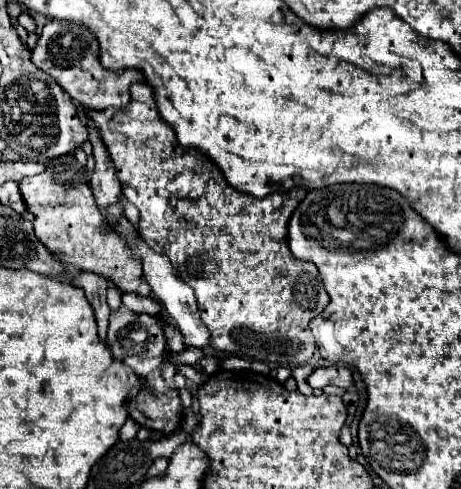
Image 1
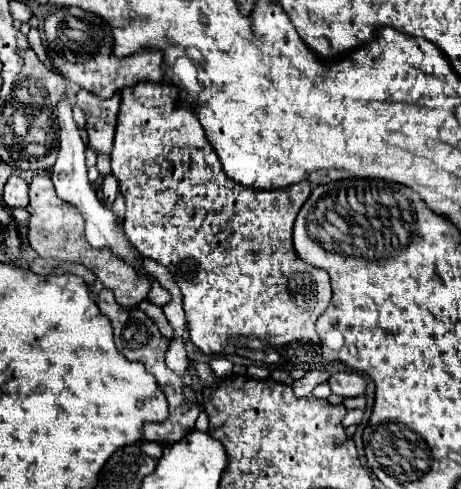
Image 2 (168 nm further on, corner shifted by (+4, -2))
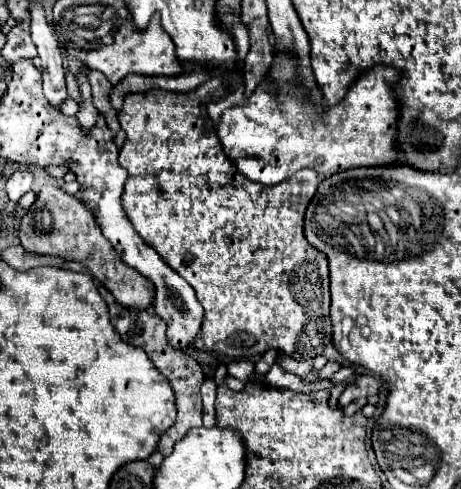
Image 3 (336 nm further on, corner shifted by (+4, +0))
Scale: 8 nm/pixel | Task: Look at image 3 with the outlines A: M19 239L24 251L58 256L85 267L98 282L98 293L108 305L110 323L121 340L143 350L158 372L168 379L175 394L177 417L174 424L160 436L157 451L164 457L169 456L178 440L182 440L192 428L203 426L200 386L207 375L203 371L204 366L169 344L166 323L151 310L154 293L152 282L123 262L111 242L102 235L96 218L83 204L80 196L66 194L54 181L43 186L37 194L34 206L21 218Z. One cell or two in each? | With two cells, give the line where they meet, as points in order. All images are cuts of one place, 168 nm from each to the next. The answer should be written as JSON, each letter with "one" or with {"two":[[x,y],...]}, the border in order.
{"A":{"two":[[98,284],[103,285],[125,307],[133,310],[147,308],[150,310]]}}

